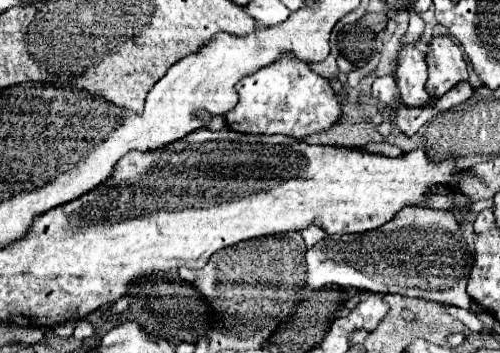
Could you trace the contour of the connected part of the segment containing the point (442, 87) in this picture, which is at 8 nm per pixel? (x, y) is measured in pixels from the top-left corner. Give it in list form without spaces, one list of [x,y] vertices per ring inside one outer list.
[[[437,35],[431,39],[425,59],[429,67],[427,91],[435,97],[445,95],[469,77],[461,49],[447,35]]]

